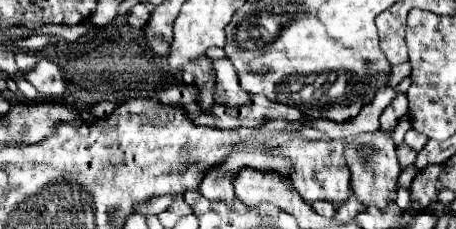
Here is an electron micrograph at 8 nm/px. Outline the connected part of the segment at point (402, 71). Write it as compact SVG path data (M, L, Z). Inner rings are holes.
M409 61L403 63L403 65L393 67L393 73L389 75L389 83L391 83L391 87L397 87L399 81L401 81L403 77L409 77L409 75L411 75L411 63L409 63Z

